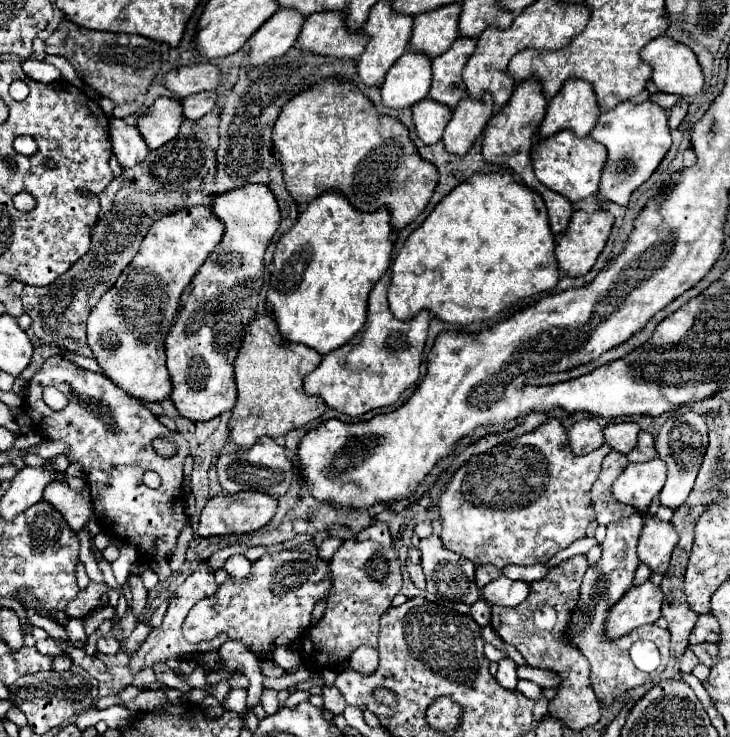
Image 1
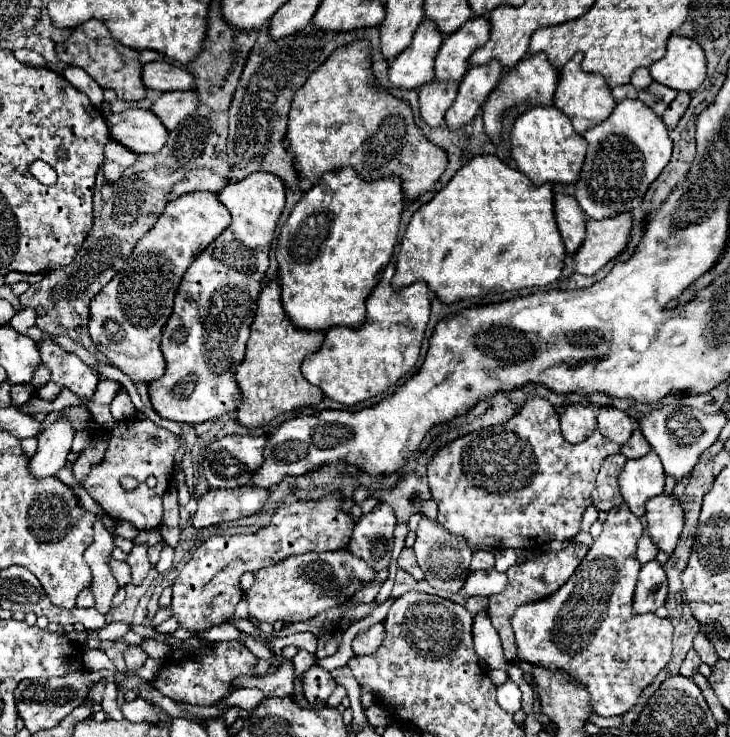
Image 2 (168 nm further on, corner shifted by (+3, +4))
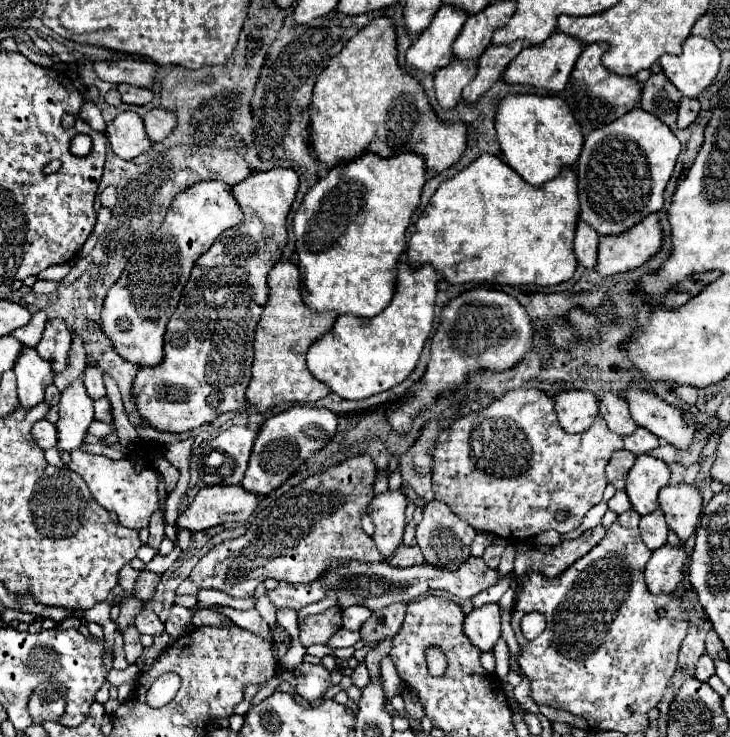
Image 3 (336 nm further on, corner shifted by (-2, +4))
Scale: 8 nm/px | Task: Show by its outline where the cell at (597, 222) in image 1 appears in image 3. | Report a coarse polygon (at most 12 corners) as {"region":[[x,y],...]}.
{"region":[[658,214],[600,236],[596,272],[640,268],[662,248]]}

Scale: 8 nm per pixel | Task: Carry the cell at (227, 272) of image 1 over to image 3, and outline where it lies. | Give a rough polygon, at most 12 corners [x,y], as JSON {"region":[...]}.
{"region":[[252,172],[132,400],[158,432],[246,404],[300,180]]}

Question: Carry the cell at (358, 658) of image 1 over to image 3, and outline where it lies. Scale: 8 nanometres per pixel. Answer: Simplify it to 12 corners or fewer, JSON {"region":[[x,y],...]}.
{"region":[[404,604],[374,612],[360,628],[362,640],[382,642],[404,622]]}

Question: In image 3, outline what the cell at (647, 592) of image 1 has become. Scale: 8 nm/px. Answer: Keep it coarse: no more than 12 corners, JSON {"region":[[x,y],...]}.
{"region":[[684,544],[654,550],[644,570],[652,594],[684,580]]}

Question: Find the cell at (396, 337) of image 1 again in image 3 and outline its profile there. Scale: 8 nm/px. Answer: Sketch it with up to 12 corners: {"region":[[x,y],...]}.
{"region":[[402,260],[374,318],[340,314],[310,372],[346,400],[412,374],[438,274]]}

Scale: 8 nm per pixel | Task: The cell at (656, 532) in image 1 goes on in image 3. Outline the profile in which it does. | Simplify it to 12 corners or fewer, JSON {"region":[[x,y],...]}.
{"region":[[692,484],[660,490],[668,528],[688,540],[702,514]]}

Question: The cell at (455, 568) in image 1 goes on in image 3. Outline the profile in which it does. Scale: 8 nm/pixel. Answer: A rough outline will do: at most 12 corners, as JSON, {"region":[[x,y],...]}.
{"region":[[432,500],[416,528],[426,562],[456,570],[476,530]]}

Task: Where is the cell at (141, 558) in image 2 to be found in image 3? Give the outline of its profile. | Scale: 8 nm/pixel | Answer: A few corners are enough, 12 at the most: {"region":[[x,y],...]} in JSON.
{"region":[[166,504],[150,518],[148,546],[158,550],[164,538]]}

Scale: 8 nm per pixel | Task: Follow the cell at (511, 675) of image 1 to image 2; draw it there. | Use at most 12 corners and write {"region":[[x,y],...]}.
{"region":[[513,680],[497,686],[501,708],[515,714],[521,708],[521,690]]}

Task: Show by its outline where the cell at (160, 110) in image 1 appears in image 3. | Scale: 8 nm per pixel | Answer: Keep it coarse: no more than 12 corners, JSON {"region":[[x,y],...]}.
{"region":[[120,112],[106,128],[112,150],[134,160],[152,142],[136,112]]}

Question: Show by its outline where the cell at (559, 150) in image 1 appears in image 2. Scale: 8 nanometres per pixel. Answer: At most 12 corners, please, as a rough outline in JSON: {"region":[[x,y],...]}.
{"region":[[555,106],[511,130],[511,154],[533,184],[577,184],[587,144]]}

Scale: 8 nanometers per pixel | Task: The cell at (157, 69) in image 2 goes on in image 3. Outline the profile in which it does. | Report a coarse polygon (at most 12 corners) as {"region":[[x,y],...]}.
{"region":[[124,58],[94,62],[94,72],[110,84],[150,88],[156,66]]}

